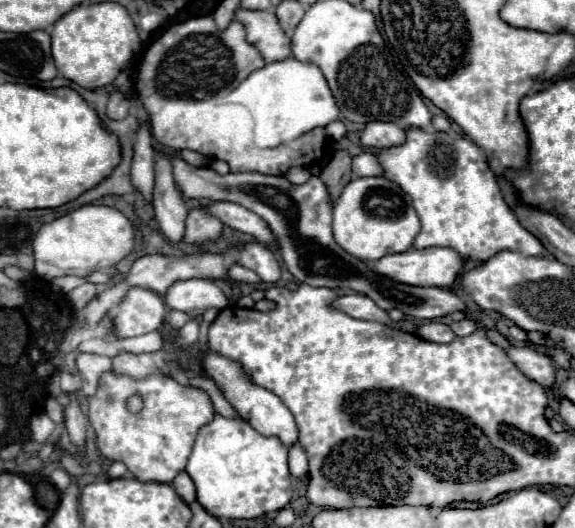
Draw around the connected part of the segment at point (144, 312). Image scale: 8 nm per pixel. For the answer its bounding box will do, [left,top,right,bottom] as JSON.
[113,287,165,339]

